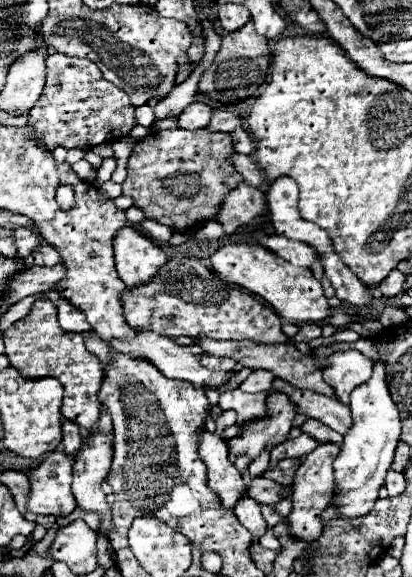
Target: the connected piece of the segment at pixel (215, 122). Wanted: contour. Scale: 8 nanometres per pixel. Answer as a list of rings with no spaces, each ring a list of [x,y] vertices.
[[[227,108],[215,110],[215,116],[209,122],[213,132],[233,132],[241,124],[243,124],[243,118],[239,114],[235,114],[235,112],[227,110]]]

